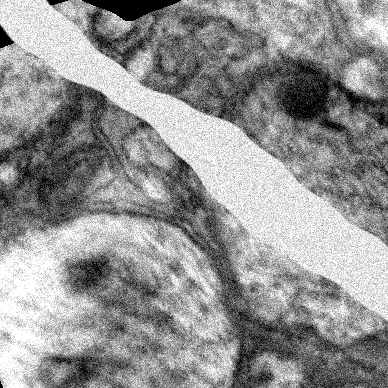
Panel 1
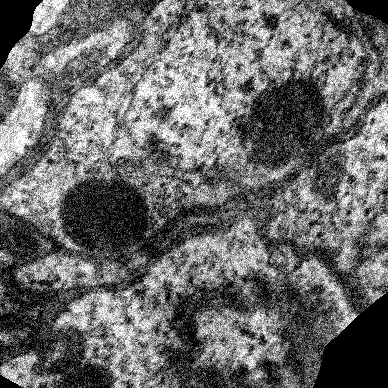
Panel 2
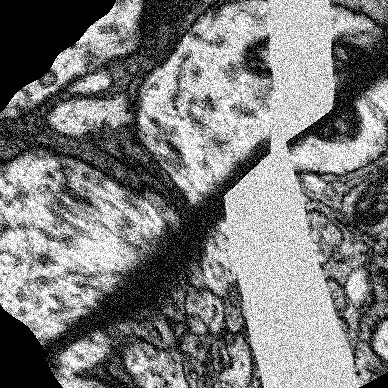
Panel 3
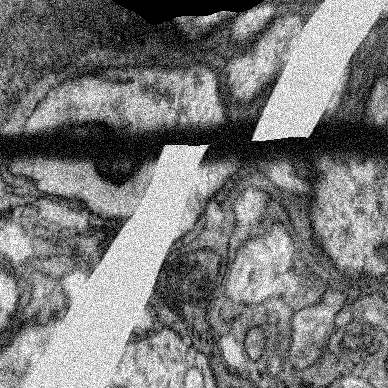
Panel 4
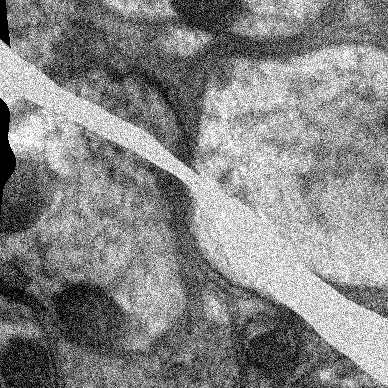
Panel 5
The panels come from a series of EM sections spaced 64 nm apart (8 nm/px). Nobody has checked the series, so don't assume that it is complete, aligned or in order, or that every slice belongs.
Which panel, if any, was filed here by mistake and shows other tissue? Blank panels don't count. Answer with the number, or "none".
2

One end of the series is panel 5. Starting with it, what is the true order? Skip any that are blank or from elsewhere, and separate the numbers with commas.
5, 1, 4, 3

